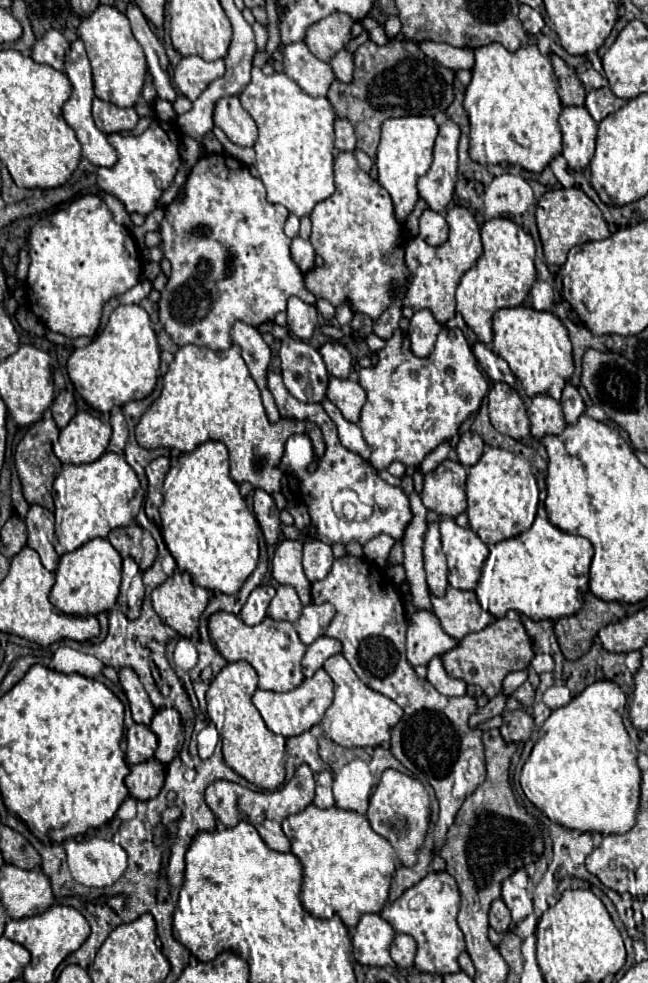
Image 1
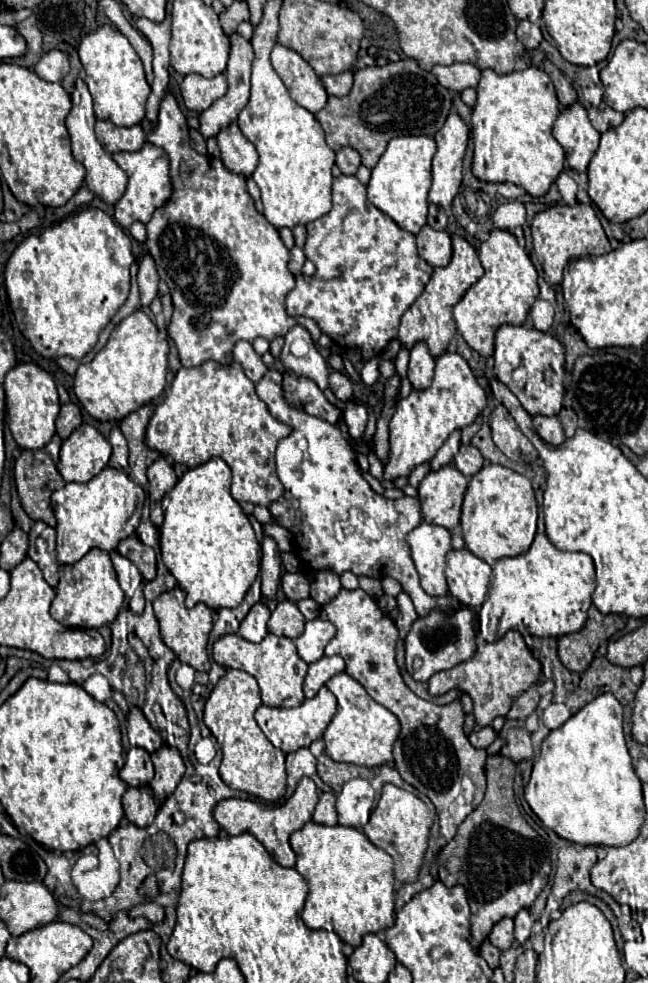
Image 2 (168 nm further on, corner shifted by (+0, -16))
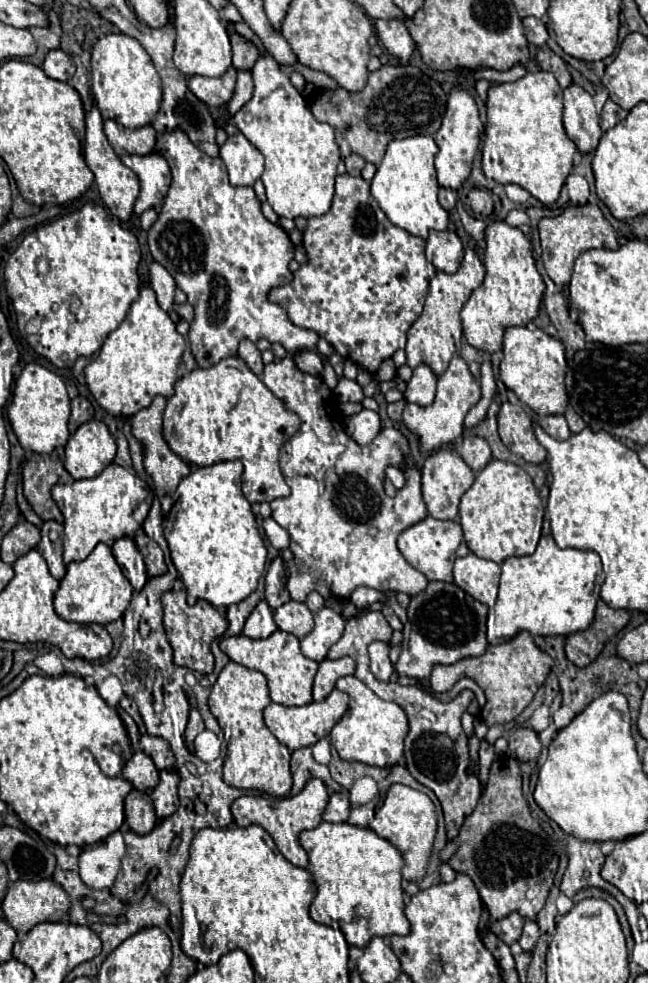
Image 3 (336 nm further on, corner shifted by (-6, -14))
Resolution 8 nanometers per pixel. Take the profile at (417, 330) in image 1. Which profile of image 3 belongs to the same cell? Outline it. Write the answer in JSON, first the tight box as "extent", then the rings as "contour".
{"extent":[403,366,437,406],"contour":[[[419,366],[413,370],[413,378],[407,382],[403,400],[409,404],[429,406],[435,400],[435,386],[437,386],[437,376],[431,372],[431,368]]]}

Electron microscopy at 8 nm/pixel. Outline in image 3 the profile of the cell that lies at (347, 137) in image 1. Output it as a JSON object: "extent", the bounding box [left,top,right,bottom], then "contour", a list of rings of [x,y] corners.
{"extent":[345,154,365,176],"contour":[[[351,154],[347,160],[345,160],[345,166],[347,166],[347,174],[351,176],[361,176],[361,170],[365,166],[365,160],[359,156],[359,154]]]}

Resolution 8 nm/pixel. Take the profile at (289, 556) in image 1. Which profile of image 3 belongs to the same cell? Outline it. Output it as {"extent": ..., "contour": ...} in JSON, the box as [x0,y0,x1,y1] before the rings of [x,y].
{"extent":[305,592,325,614],"contour":[[[311,592],[311,594],[307,596],[305,604],[309,606],[309,610],[311,610],[313,614],[317,614],[317,612],[319,612],[319,610],[325,606],[325,598],[323,598],[319,592]]]}

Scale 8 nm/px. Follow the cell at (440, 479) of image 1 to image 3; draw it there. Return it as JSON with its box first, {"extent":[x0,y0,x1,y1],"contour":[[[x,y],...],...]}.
{"extent":[421,448,475,520],"contour":[[[441,448],[425,458],[421,474],[423,474],[421,492],[423,492],[423,500],[427,504],[429,514],[433,518],[441,518],[441,520],[455,520],[457,512],[459,512],[459,500],[471,488],[471,484],[475,480],[473,470],[463,462],[463,458],[455,450]]]}

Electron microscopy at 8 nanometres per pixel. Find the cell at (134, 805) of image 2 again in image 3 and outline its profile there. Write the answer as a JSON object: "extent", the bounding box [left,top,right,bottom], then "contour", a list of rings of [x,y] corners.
{"extent":[125,790,157,836],"contour":[[[131,790],[125,798],[125,822],[131,828],[131,832],[143,836],[149,834],[155,824],[157,824],[157,816],[151,804],[151,798],[143,792]]]}

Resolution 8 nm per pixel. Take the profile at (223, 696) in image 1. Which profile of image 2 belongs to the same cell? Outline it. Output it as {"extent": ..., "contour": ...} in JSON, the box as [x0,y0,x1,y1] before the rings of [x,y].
{"extent":[203,670,286,800],"contour":[[[227,670],[227,674],[217,682],[209,700],[205,702],[203,722],[223,750],[219,768],[223,782],[235,790],[255,794],[263,800],[279,800],[285,794],[286,754],[279,752],[257,726],[253,714],[259,706],[261,696],[257,680],[243,670]]]}

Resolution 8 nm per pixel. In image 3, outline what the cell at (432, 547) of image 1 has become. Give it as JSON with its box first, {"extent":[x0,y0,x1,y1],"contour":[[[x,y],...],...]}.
{"extent":[397,516,463,582],"contour":[[[427,516],[425,520],[405,528],[397,538],[397,548],[405,556],[405,560],[423,572],[429,580],[441,580],[441,582],[453,582],[453,562],[455,552],[463,540],[463,530],[459,522],[455,520],[437,520]]]}

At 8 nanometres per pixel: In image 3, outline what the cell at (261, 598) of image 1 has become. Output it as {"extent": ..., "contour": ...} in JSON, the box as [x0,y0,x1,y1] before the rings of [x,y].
{"extent":[243,602,277,638],"contour":[[[259,602],[257,608],[249,614],[243,634],[247,638],[267,638],[277,630],[277,624],[273,620],[273,610],[267,606],[267,602]]]}

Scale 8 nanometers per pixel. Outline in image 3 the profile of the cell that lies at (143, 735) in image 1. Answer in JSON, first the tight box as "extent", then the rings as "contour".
{"extent":[121,752,159,794],"contour":[[[135,752],[125,764],[121,776],[129,780],[135,790],[145,794],[153,792],[153,788],[159,784],[159,770],[145,752]]]}

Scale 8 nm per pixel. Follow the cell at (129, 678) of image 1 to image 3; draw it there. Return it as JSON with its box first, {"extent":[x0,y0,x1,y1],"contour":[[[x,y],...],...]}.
{"extent":[141,736,175,770],"contour":[[[143,736],[141,750],[155,762],[159,770],[175,770],[175,756],[171,754],[171,748],[163,738]]]}

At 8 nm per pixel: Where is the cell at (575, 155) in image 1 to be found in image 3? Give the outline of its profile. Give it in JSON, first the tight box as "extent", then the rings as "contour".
{"extent":[563,84,601,154],"contour":[[[577,84],[563,90],[563,124],[567,136],[575,142],[581,154],[593,152],[601,140],[599,114],[593,104],[593,96]]]}

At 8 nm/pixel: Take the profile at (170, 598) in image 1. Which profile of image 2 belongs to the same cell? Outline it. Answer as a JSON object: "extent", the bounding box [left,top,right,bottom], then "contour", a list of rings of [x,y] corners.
{"extent":[153,588,213,670],"contour":[[[173,588],[169,592],[163,592],[155,602],[153,602],[155,616],[161,626],[161,638],[163,642],[177,654],[177,658],[183,664],[193,666],[195,670],[209,670],[209,656],[207,656],[207,640],[209,632],[213,628],[211,620],[211,608],[205,604],[197,604],[193,608],[185,606],[185,592],[181,588]]]}

